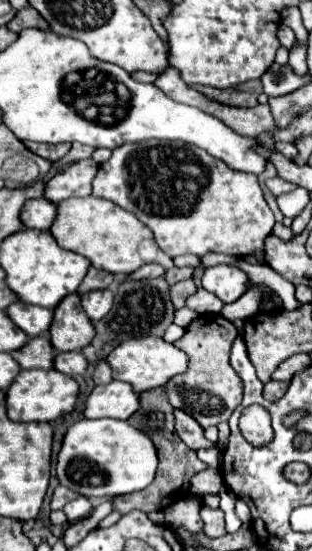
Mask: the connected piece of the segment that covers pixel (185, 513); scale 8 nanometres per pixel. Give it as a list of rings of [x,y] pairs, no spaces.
[[[185,495],[181,497],[181,501],[175,501],[171,507],[163,511],[165,525],[169,525],[169,529],[185,527],[189,533],[199,535],[203,531],[199,509],[201,509],[201,497]]]

